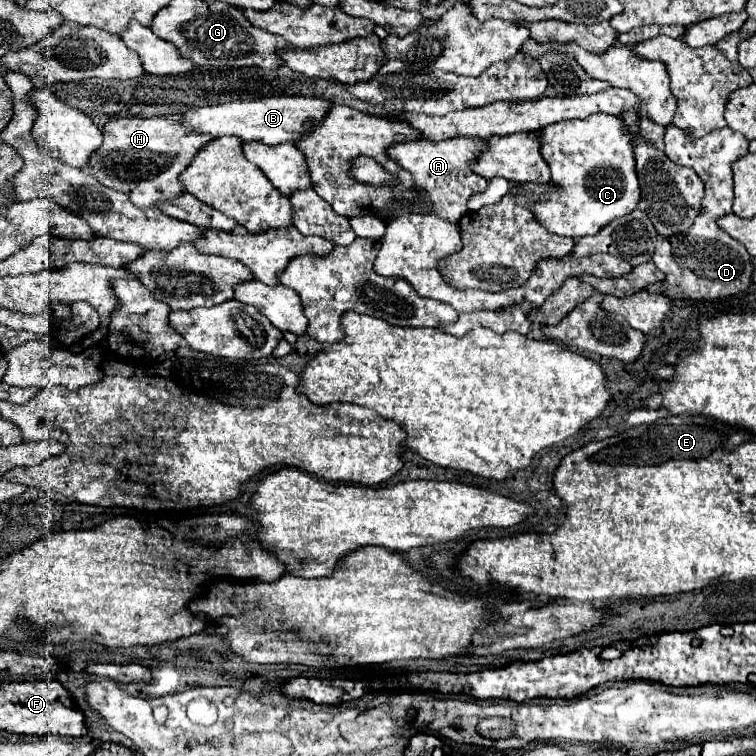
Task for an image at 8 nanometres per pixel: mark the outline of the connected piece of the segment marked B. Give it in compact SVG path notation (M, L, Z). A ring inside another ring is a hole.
M263 96L249 102L227 102L215 106L191 108L183 114L183 126L199 134L209 134L213 138L237 136L243 142L259 140L263 144L283 144L295 142L299 134L313 122L319 122L331 108L329 100L309 98L309 96Z

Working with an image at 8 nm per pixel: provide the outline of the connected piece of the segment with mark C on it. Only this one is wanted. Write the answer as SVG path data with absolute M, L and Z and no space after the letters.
M595 114L585 120L563 120L541 128L537 136L541 154L551 168L551 178L563 190L543 198L541 204L531 204L518 183L511 183L509 192L519 204L527 204L549 232L571 238L591 236L613 218L635 210L641 192L635 174L631 136L623 132L619 118Z

